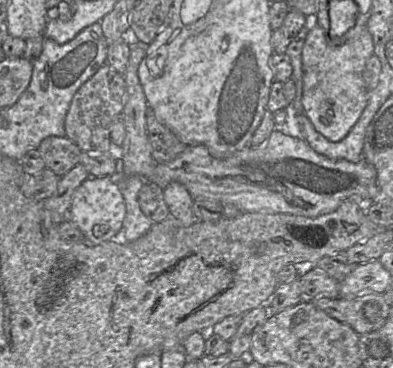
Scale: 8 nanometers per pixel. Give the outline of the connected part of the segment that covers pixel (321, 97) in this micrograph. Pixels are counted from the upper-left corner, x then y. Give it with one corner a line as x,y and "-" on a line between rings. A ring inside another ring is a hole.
318,23
308,31
302,49
303,113
315,130
329,141
338,142
345,138
365,109
368,90
363,72
373,54
373,38
367,28
341,46
331,45

